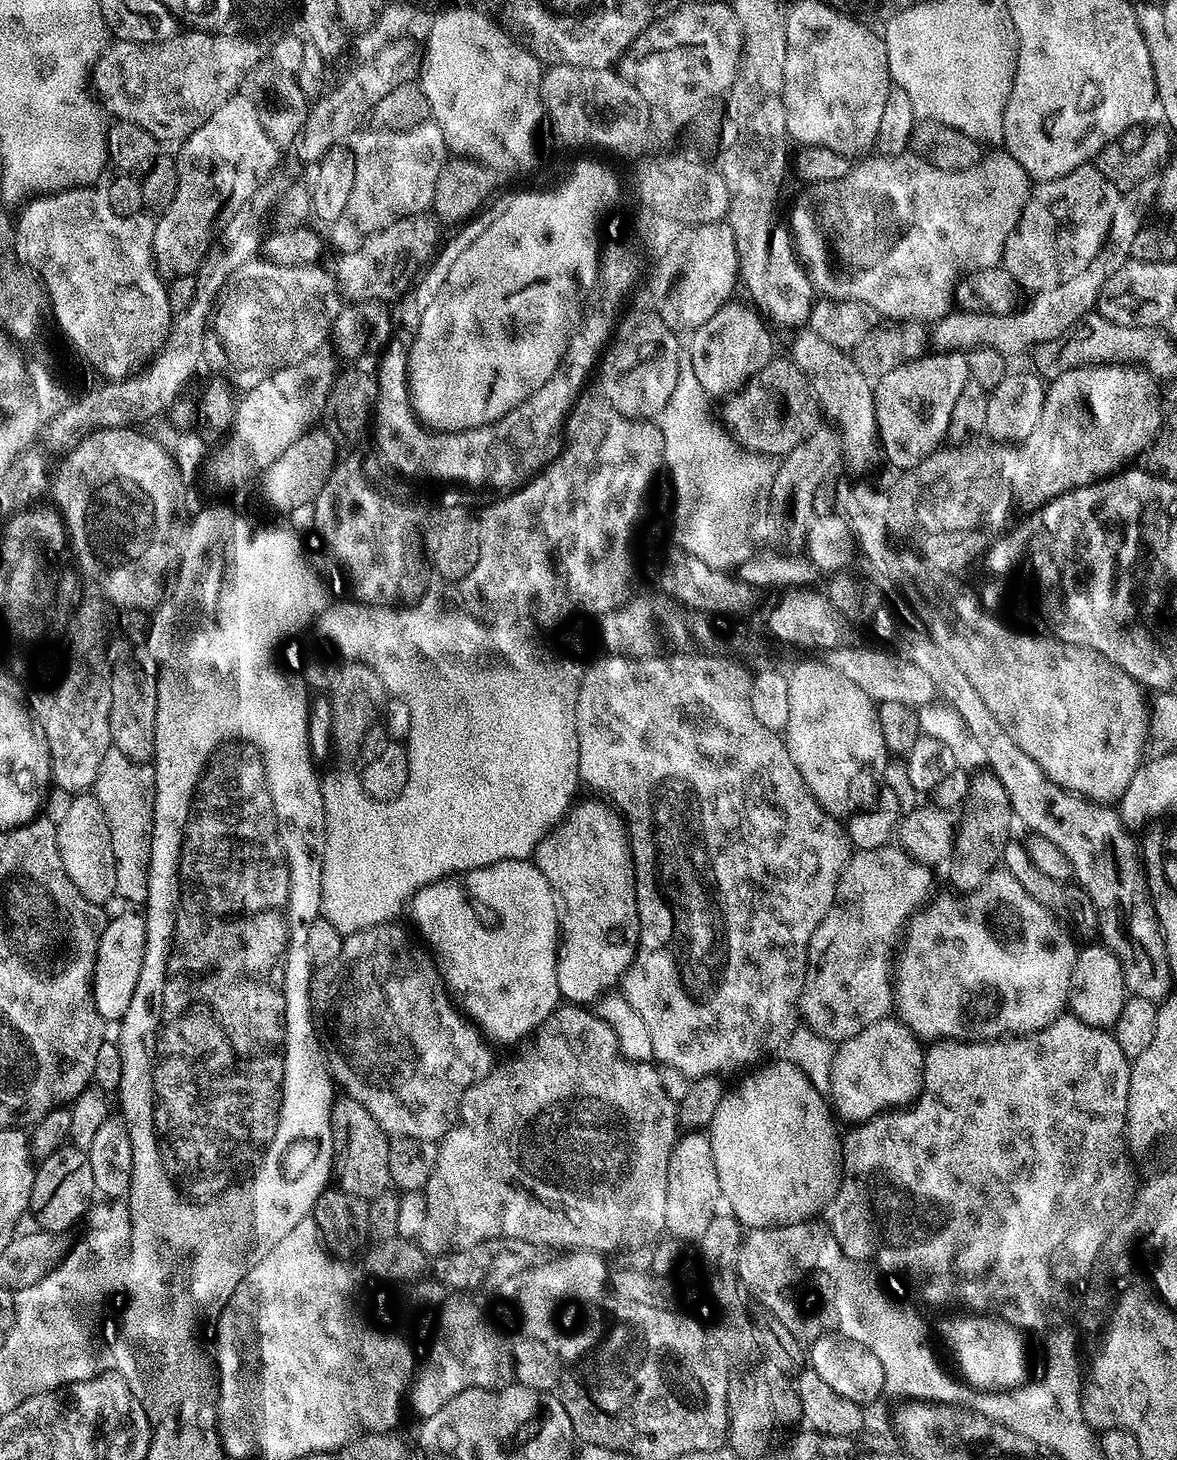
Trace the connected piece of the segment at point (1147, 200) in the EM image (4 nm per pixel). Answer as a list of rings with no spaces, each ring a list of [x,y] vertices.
[[[1153,178],[1140,182],[1130,191],[1121,195],[1118,207],[1114,209],[1114,222],[1110,222],[1110,230],[1104,239],[1102,250],[1094,254],[1094,262],[1086,266],[1074,278],[1062,282],[1062,286],[1054,286],[1054,290],[1033,292],[1027,297],[1028,305],[1017,307],[1006,314],[993,312],[962,312],[950,310],[945,316],[940,317],[934,324],[934,348],[938,352],[964,352],[970,348],[993,348],[1002,353],[1006,358],[1020,356],[1036,347],[1042,342],[1050,342],[1050,338],[1058,338],[1058,334],[1066,334],[1074,322],[1078,322],[1088,312],[1095,309],[1102,288],[1110,282],[1122,266],[1132,259],[1134,238],[1138,230],[1144,227],[1148,207],[1154,204],[1160,191],[1159,179]]]

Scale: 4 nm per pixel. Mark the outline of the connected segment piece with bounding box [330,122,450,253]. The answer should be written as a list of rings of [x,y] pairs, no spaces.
[[[421,122],[406,130],[393,132],[364,131],[357,131],[350,144],[354,154],[354,190],[350,190],[350,202],[346,202],[346,210],[342,218],[330,225],[331,245],[333,242],[340,248],[341,253],[358,250],[358,246],[362,246],[362,242],[370,234],[402,218],[427,213],[432,208],[434,190],[438,186],[438,174],[442,174],[442,166],[450,156],[446,142],[442,138],[442,130],[434,122]]]

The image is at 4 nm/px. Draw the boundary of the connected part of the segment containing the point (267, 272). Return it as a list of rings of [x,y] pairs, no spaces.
[[[263,258],[246,262],[222,286],[216,299],[216,307],[204,336],[205,349],[210,350],[210,360],[216,363],[221,377],[236,390],[247,390],[258,386],[262,378],[271,372],[285,368],[295,359],[317,355],[325,343],[329,343],[332,327],[342,311],[342,292],[336,283],[336,277],[324,266],[303,264],[302,266],[282,266]]]

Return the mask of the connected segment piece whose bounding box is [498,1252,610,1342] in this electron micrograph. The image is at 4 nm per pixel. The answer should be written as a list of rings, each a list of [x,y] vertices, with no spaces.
[[[568,1252],[560,1254],[557,1260],[548,1260],[545,1264],[536,1262],[532,1267],[523,1270],[520,1274],[515,1274],[512,1278],[506,1278],[498,1285],[498,1291],[508,1300],[516,1303],[516,1308],[520,1311],[520,1324],[524,1327],[523,1335],[530,1340],[542,1340],[552,1342],[557,1339],[556,1319],[560,1316],[564,1304],[592,1304],[595,1300],[600,1300],[604,1296],[604,1291],[610,1288],[610,1267],[603,1255],[598,1252]]]

